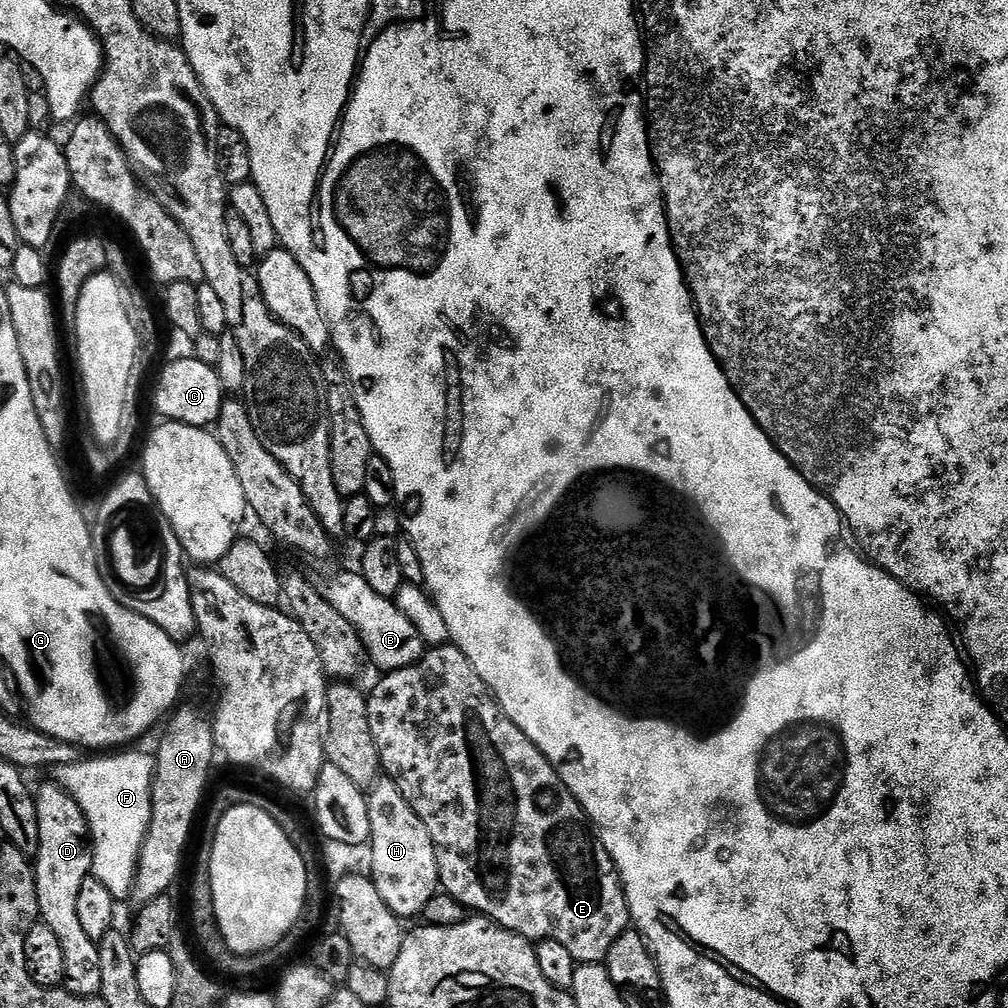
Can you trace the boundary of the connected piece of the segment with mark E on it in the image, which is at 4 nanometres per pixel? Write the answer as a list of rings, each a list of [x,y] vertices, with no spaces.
[[[449,642],[439,646],[432,646],[425,651],[419,660],[415,660],[410,666],[399,668],[393,672],[381,675],[381,680],[372,688],[372,693],[367,693],[368,702],[368,721],[370,722],[370,734],[374,734],[374,746],[378,746],[378,754],[380,755],[380,767],[383,775],[394,782],[394,786],[398,786],[398,790],[402,790],[402,798],[406,798],[406,802],[410,802],[410,806],[414,810],[414,814],[418,814],[418,818],[422,818],[422,822],[426,826],[426,830],[430,830],[430,838],[436,847],[436,857],[438,858],[438,870],[440,871],[440,888],[445,893],[453,896],[464,907],[465,910],[471,910],[473,913],[486,916],[493,920],[499,928],[510,930],[514,934],[518,934],[523,940],[539,942],[544,940],[553,940],[560,942],[562,946],[566,946],[570,954],[576,962],[581,964],[604,964],[610,954],[610,946],[614,946],[614,942],[624,932],[630,928],[630,913],[628,910],[628,899],[624,896],[624,884],[620,881],[620,872],[616,869],[616,863],[612,861],[611,854],[606,851],[604,845],[598,842],[597,833],[594,831],[593,825],[589,823],[584,814],[584,809],[580,807],[580,803],[574,798],[574,794],[560,780],[560,775],[556,773],[552,763],[541,754],[538,746],[534,746],[534,742],[529,738],[522,729],[515,724],[508,715],[500,709],[500,705],[486,691],[483,684],[476,679],[472,667],[468,664],[468,660],[460,653],[459,648],[455,644]]]

